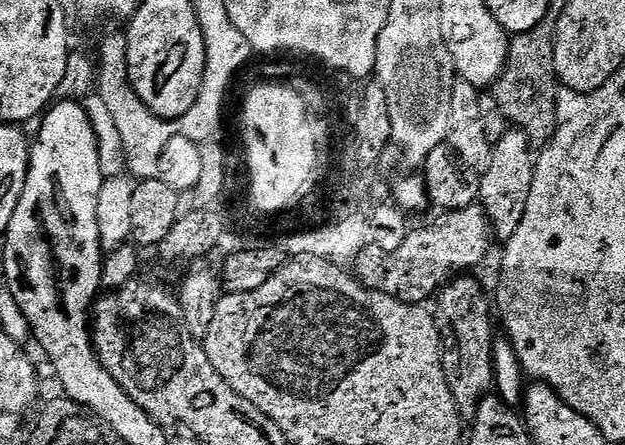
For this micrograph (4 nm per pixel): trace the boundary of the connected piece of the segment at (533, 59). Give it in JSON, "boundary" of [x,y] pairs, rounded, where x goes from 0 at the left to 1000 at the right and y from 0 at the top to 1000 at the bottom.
{"boundary":[[[872,47],[846,74],[826,79],[811,110],[811,144],[795,189],[798,249],[813,267],[819,288],[834,292],[851,333],[867,335],[888,301],[888,204],[874,187],[888,178],[886,160],[888,52]]]}

